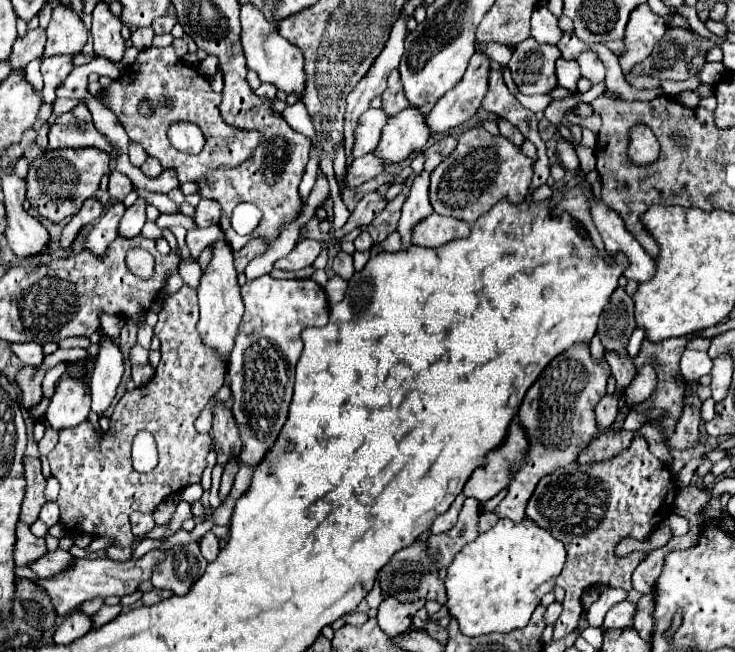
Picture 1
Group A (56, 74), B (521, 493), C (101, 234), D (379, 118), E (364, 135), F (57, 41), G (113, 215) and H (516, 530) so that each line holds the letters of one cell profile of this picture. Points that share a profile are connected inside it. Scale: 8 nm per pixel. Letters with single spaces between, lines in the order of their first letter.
A
B
C G
D E
F
H

